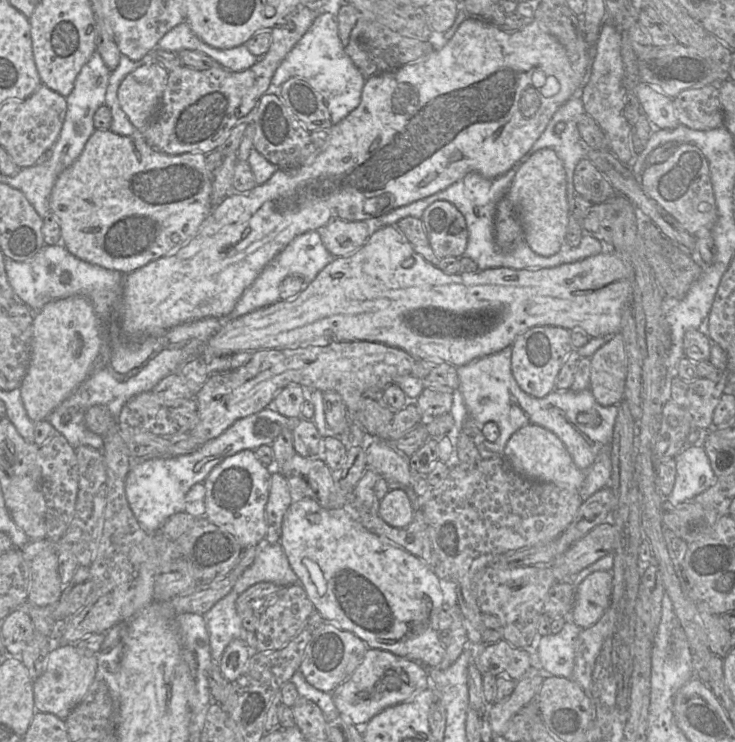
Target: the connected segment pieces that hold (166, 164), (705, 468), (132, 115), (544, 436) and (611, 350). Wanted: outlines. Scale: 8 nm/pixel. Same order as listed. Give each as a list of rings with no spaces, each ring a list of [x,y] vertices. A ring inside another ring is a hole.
[[[96,129],[78,159],[57,178],[50,210],[60,224],[61,244],[73,256],[126,275],[179,250],[195,237],[212,212],[212,181],[203,153],[168,155],[149,146],[141,134],[121,136]]]
[[[704,447],[682,449],[676,455],[675,462],[675,483],[668,496],[668,501],[673,506],[692,501],[718,480],[710,466]]]
[[[151,63],[129,73],[119,85],[119,105],[140,133],[154,122],[159,112],[168,72],[162,66]]]
[[[529,424],[516,431],[508,440],[503,457],[518,475],[528,479],[550,482],[566,488],[579,490],[585,473],[574,464],[561,440],[550,430]]]
[[[622,334],[613,335],[591,359],[590,389],[602,406],[619,405],[624,398],[627,357]]]

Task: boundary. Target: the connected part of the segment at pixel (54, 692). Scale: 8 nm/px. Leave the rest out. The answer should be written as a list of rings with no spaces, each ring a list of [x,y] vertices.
[[[54,644],[47,656],[45,671],[33,681],[33,699],[36,711],[52,713],[65,720],[85,697],[95,679],[96,654],[84,654],[76,644]]]

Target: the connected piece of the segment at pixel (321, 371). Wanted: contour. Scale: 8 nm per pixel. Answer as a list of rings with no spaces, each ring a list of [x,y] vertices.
[[[335,341],[327,346],[296,349],[260,350],[253,352],[244,366],[219,375],[209,376],[195,395],[199,421],[189,431],[198,445],[221,435],[238,419],[269,408],[270,403],[288,385],[337,392],[346,406],[348,425],[357,424],[357,411],[362,394],[382,391],[401,376],[411,375],[416,362],[402,349],[369,341]]]

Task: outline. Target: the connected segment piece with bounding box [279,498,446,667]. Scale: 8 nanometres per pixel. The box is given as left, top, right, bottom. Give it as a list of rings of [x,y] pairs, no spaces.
[[[305,498],[291,502],[282,522],[280,545],[288,559],[289,565],[298,578],[298,583],[304,588],[313,607],[324,619],[324,623],[337,625],[340,629],[353,633],[365,642],[371,649],[380,649],[394,655],[415,661],[424,667],[436,667],[444,657],[446,647],[443,647],[437,638],[437,632],[432,628],[432,616],[437,614],[443,603],[443,593],[440,588],[440,579],[433,569],[422,560],[407,551],[383,542],[377,535],[368,531],[358,520],[354,519],[347,508],[325,509],[312,499]]]

